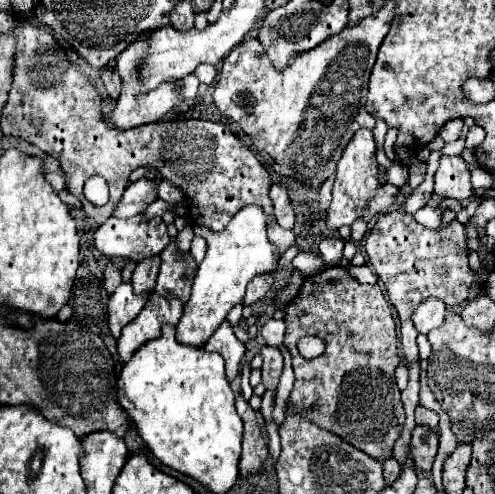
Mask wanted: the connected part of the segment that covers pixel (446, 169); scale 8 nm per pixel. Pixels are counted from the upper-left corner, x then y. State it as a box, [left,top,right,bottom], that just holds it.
[434,156,472,200]

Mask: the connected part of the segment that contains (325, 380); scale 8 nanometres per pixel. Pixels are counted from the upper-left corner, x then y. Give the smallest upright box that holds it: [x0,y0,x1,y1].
[282,266,404,462]

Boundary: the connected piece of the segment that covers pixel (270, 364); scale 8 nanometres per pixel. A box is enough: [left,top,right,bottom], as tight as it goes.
[260,346,282,378]

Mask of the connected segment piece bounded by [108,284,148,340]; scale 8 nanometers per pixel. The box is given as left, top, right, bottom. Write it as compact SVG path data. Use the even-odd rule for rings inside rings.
M120 284L116 288L116 292L110 296L110 302L108 302L108 326L110 326L112 338L116 340L120 338L122 328L138 316L146 300L148 298L144 298L144 294L132 292L132 284Z

